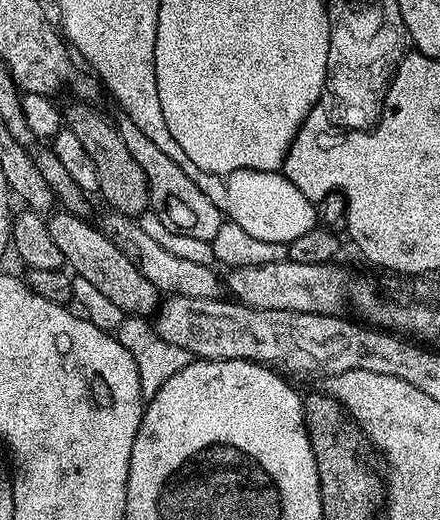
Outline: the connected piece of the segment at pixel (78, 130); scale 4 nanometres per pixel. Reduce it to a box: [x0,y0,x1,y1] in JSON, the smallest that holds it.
[64,102,150,218]

